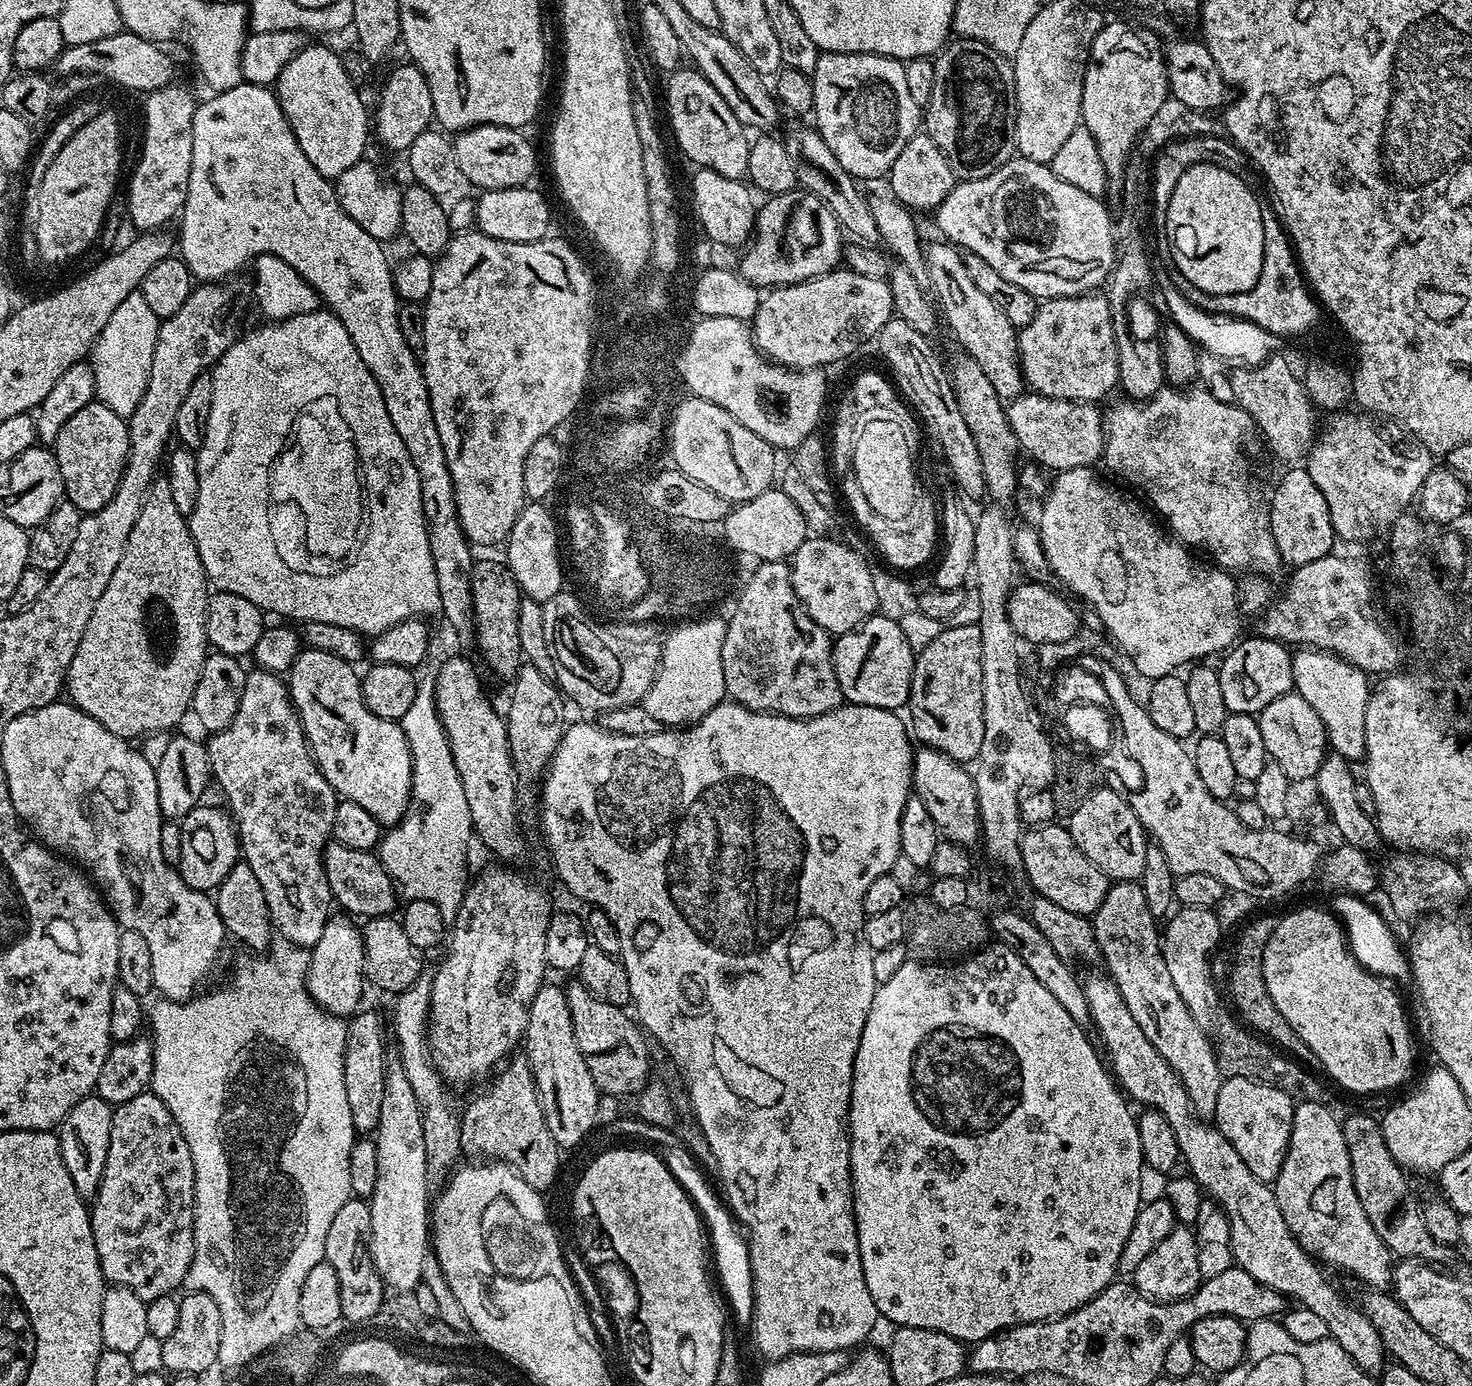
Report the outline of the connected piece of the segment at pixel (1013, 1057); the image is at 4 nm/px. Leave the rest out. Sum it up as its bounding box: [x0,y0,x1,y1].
[848,942,1146,1342]

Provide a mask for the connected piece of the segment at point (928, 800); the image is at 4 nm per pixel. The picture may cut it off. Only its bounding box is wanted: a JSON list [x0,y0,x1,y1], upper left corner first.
[912,747,980,846]

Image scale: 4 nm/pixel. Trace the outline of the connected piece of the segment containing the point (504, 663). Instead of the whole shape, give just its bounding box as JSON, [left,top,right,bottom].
[472,559,522,677]

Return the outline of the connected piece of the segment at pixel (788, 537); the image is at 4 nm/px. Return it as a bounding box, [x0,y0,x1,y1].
[722,486,810,562]

